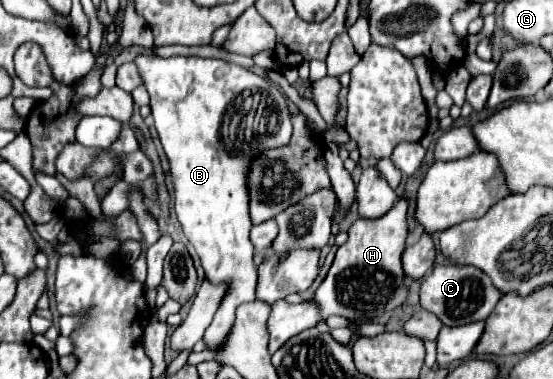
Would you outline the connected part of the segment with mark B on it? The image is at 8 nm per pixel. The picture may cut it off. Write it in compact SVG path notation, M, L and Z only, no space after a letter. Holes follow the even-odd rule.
M151 54L151 56L137 56L135 66L139 68L145 88L151 96L151 112L155 118L161 146L169 160L169 172L171 172L173 190L175 190L175 212L183 226L183 232L187 240L193 244L197 256L201 258L201 264L209 280L229 284L229 296L225 296L225 300L221 302L217 316L213 318L211 326L205 330L205 336L203 336L207 342L207 348L217 348L217 344L225 340L225 336L229 334L229 328L233 326L233 312L237 304L255 300L257 266L253 264L255 252L249 240L249 232L253 228L253 222L249 216L249 168L251 168L251 158L257 158L265 150L281 148L289 144L291 134L293 134L289 100L283 94L279 94L277 88L269 88L269 82L257 76L253 70L247 70L237 64L229 64L225 60L195 58L195 56L159 58ZM247 90L265 90L273 98L273 102L279 108L277 132L273 134L267 132L265 136L245 134L245 126L241 126L241 114L237 112L237 108L233 112L231 106Z

